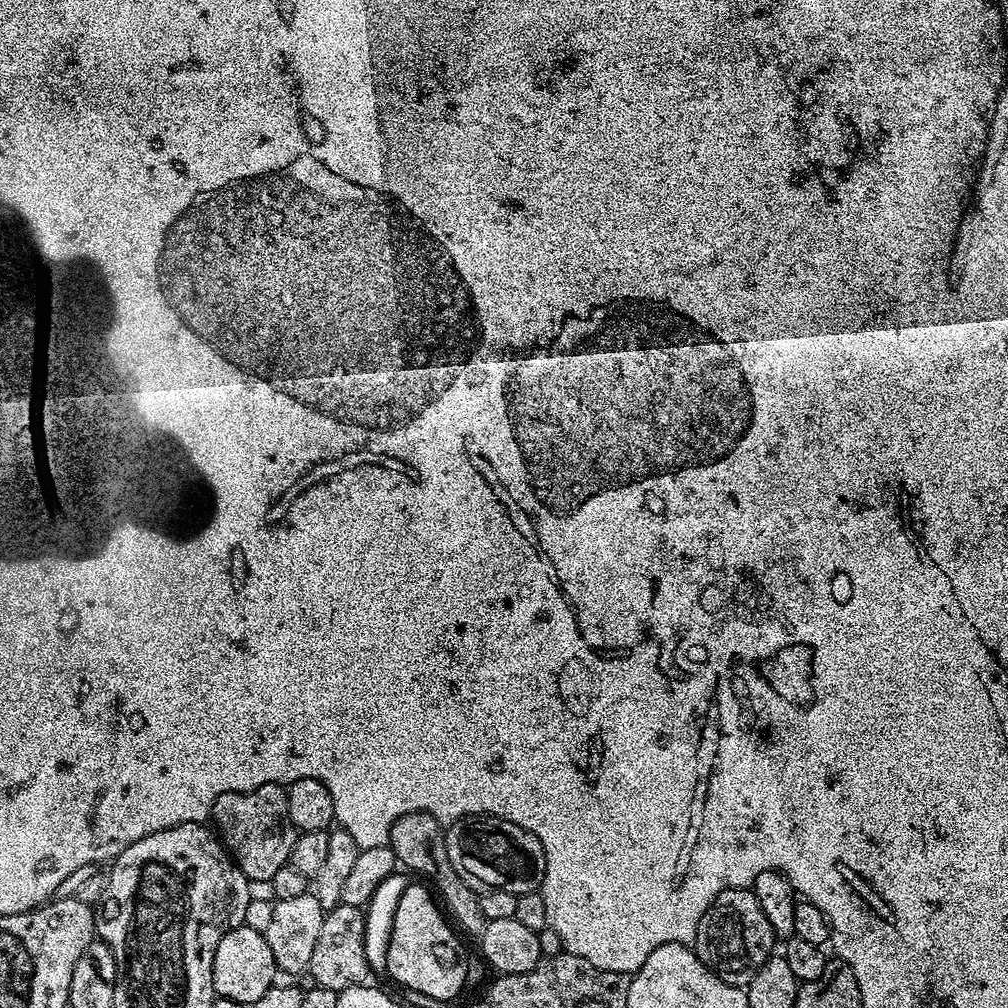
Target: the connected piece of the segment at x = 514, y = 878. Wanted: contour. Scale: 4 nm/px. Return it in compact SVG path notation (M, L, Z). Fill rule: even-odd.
M497 816L453 820L444 828L444 845L457 872L471 878L477 885L501 888L517 897L539 889L540 876L532 876L532 871L543 865L544 851L534 834L522 830L522 826L514 826L514 822L506 822Z

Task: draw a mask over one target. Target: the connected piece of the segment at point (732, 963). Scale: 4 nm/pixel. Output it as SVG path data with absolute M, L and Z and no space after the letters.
M726 888L722 894L718 894L718 898L714 898L714 902L698 922L694 945L696 957L713 972L732 974L728 972L744 972L747 968L748 972L773 955L772 928L774 928L773 921L769 920L768 915L762 910L755 892L748 888Z

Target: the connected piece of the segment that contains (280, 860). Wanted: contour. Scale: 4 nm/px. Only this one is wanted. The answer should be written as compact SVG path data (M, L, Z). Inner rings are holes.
M267 784L249 792L222 794L214 802L211 823L229 857L249 882L270 882L274 874L291 861L298 829L290 822L290 814L286 810L287 797L285 785Z

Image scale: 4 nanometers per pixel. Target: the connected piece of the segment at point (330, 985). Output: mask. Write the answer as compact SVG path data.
M341 904L336 908L325 911L322 930L318 933L318 942L314 945L314 955L310 957L307 975L312 976L313 985L342 993L347 988L364 986L369 983L370 969L366 958L366 922L365 909L358 904Z

